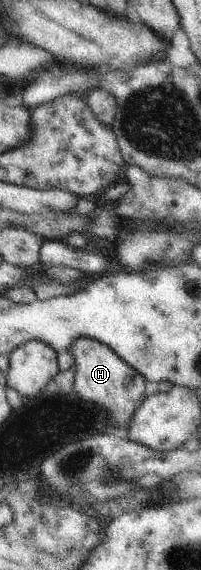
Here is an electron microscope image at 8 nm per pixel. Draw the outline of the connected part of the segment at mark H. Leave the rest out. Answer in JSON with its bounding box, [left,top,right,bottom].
[69,337,152,434]

